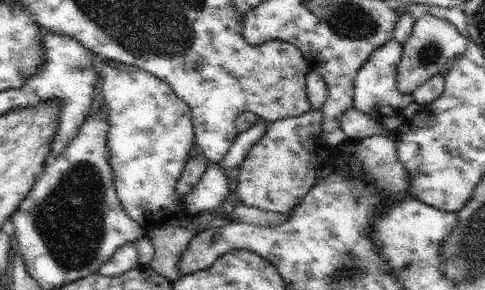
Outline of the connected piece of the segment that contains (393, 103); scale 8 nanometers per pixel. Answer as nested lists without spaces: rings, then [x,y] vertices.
[[[390,38],[382,47],[374,50],[368,61],[358,70],[353,83],[353,107],[358,111],[369,115],[375,122],[380,122],[386,117],[400,115],[414,102],[413,94],[400,93],[398,91],[395,75],[396,68],[402,57],[403,45]]]

